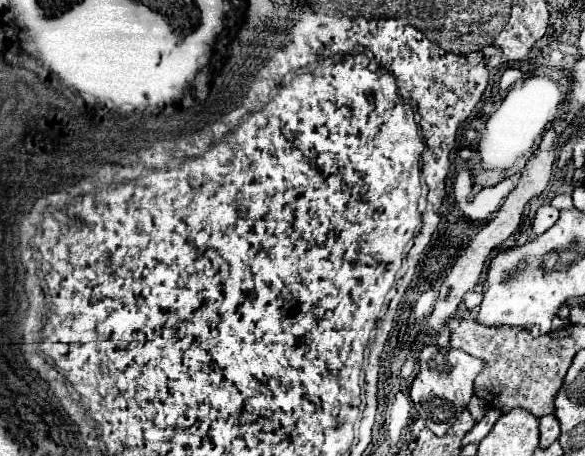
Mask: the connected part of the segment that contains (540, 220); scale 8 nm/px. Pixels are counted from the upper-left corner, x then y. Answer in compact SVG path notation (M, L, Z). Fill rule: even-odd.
M543 205L537 209L537 215L535 215L535 221L533 221L533 233L535 235L541 235L545 233L549 227L555 225L555 221L559 219L559 209L553 207L553 205Z

